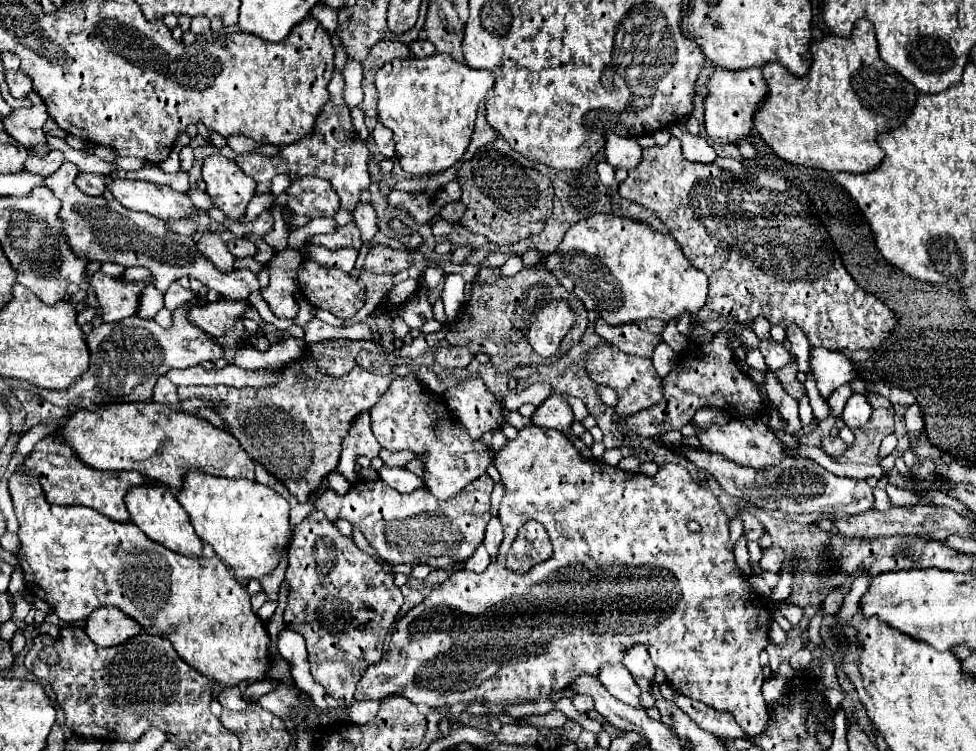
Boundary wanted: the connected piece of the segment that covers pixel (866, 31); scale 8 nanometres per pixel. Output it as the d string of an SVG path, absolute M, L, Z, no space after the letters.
M867 19L855 23L851 37L823 37L821 41L813 43L811 53L813 65L805 77L795 77L793 73L783 71L779 63L769 63L763 67L769 97L755 115L755 131L777 157L793 165L847 173L869 173L877 169L885 157L877 137L881 133L891 133L907 121L919 95L917 89L879 57L875 29Z

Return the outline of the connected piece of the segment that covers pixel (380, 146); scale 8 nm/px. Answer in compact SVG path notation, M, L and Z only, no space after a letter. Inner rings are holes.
M377 121L377 125L375 125L375 129L373 129L373 141L375 141L377 151L379 151L383 157L387 157L387 159L395 157L395 145L393 145L393 137L391 137L389 129L385 129L385 127L383 127L379 121Z

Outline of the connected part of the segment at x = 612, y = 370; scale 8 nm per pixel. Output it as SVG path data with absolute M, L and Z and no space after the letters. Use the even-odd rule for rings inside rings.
M601 343L585 353L585 371L591 381L597 385L609 385L611 389L617 391L619 403L615 405L615 413L619 417L629 417L629 413L639 413L641 409L649 409L649 405L657 405L661 401L661 379L657 377L651 359L645 357L635 357L619 351L611 343Z

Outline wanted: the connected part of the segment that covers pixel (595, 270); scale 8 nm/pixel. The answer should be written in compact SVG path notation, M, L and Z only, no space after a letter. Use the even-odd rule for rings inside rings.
M597 213L585 221L579 221L565 233L559 249L541 265L545 265L567 291L575 293L589 311L599 313L611 325L633 323L649 317L671 321L679 319L683 313L695 317L707 299L707 277L685 259L681 245L673 237L651 231L645 223L625 217Z

